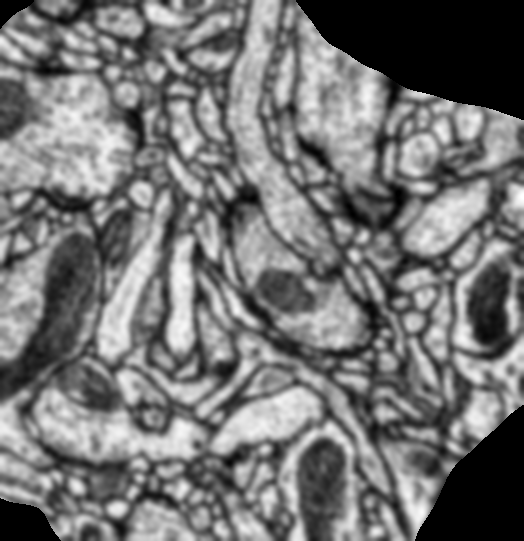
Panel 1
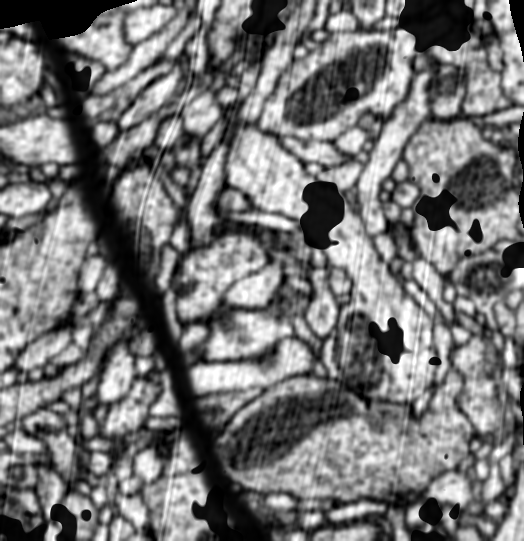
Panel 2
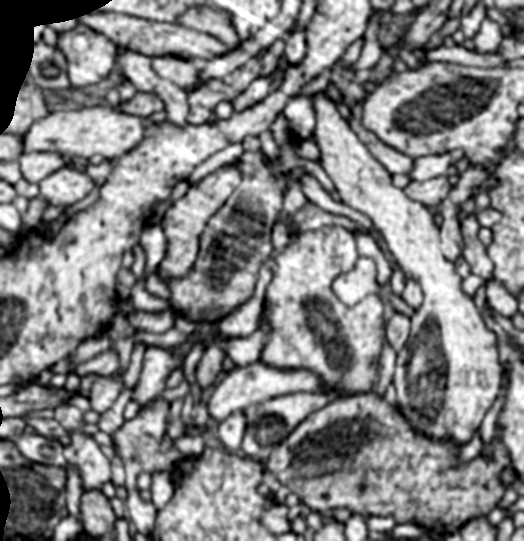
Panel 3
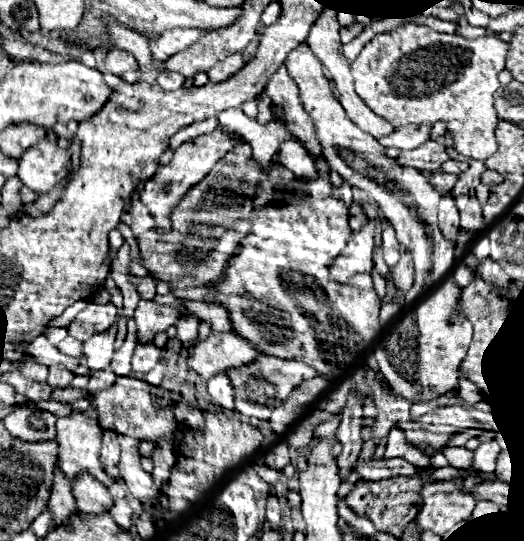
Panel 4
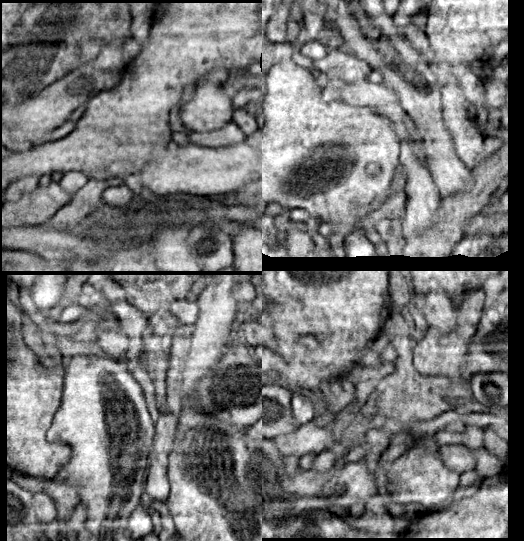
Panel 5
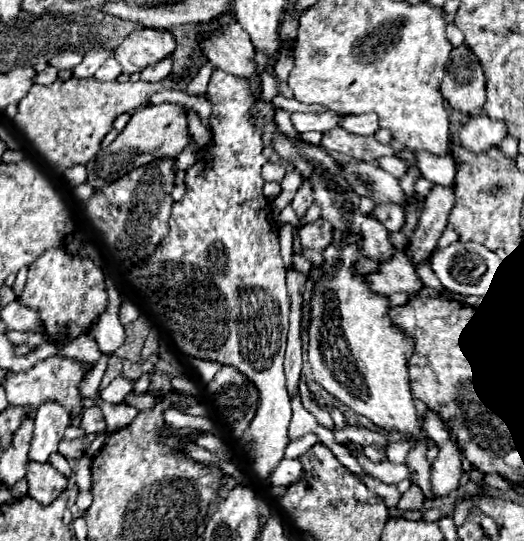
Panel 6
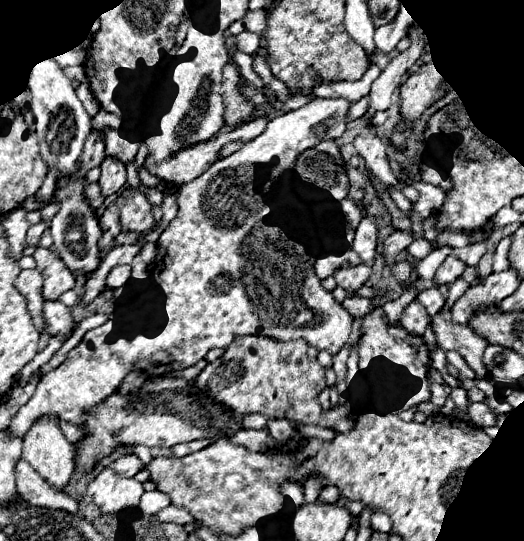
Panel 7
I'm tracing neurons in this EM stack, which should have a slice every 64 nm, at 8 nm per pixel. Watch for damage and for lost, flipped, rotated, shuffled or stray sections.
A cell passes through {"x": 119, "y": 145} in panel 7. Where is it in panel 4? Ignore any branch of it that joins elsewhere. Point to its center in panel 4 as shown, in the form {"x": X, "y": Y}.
{"x": 489, "y": 272}

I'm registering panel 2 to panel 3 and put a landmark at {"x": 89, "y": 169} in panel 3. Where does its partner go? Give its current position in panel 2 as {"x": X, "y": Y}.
{"x": 43, "y": 180}

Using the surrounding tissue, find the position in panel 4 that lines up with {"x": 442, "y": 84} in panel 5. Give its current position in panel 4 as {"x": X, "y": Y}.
{"x": 322, "y": 155}

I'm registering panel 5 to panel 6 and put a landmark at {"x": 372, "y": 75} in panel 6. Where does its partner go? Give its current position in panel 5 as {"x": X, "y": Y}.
{"x": 325, "y": 139}

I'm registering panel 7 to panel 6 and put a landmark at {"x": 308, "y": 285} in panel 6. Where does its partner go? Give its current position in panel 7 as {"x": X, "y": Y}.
{"x": 169, "y": 185}

